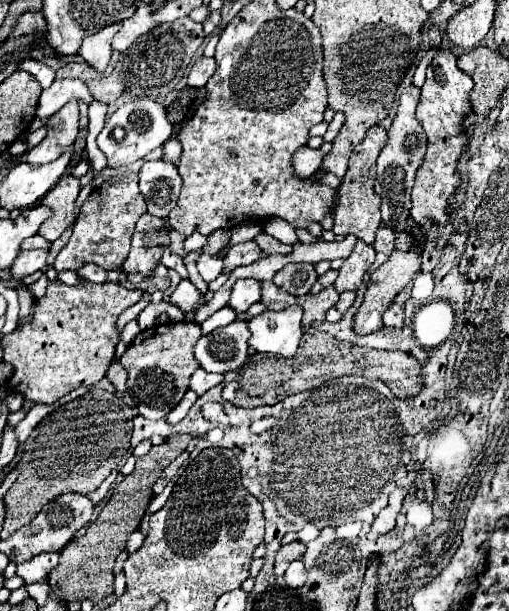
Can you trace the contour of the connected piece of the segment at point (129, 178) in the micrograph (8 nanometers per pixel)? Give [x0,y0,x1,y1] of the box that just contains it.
[53,173,147,271]

